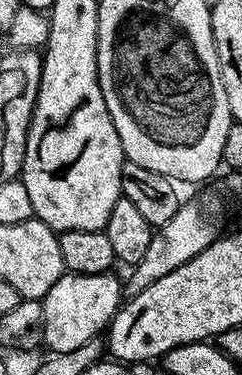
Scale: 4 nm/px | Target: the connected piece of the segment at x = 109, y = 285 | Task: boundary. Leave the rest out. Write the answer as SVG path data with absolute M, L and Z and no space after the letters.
M64 272L53 287L42 297L44 346L51 348L52 354L77 351L85 343L100 336L110 326L125 297L125 285L115 278L114 272L97 275L81 275Z

